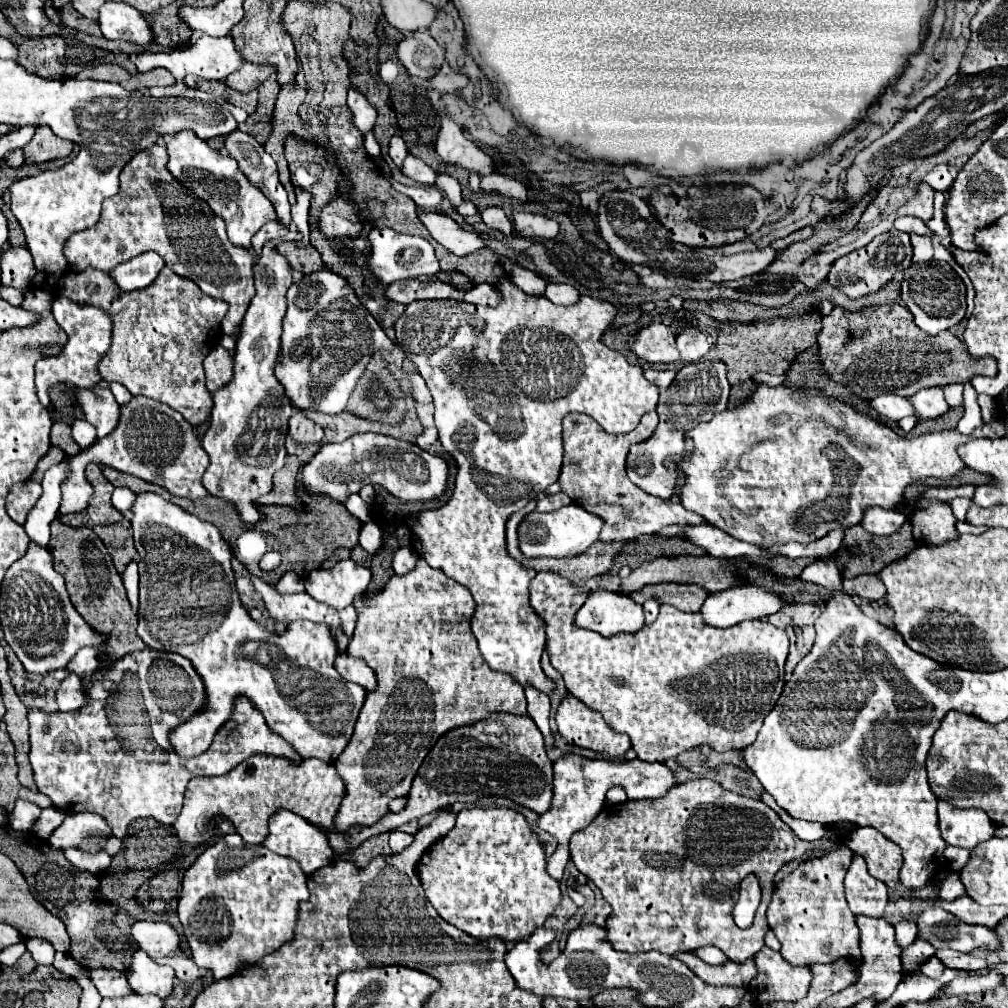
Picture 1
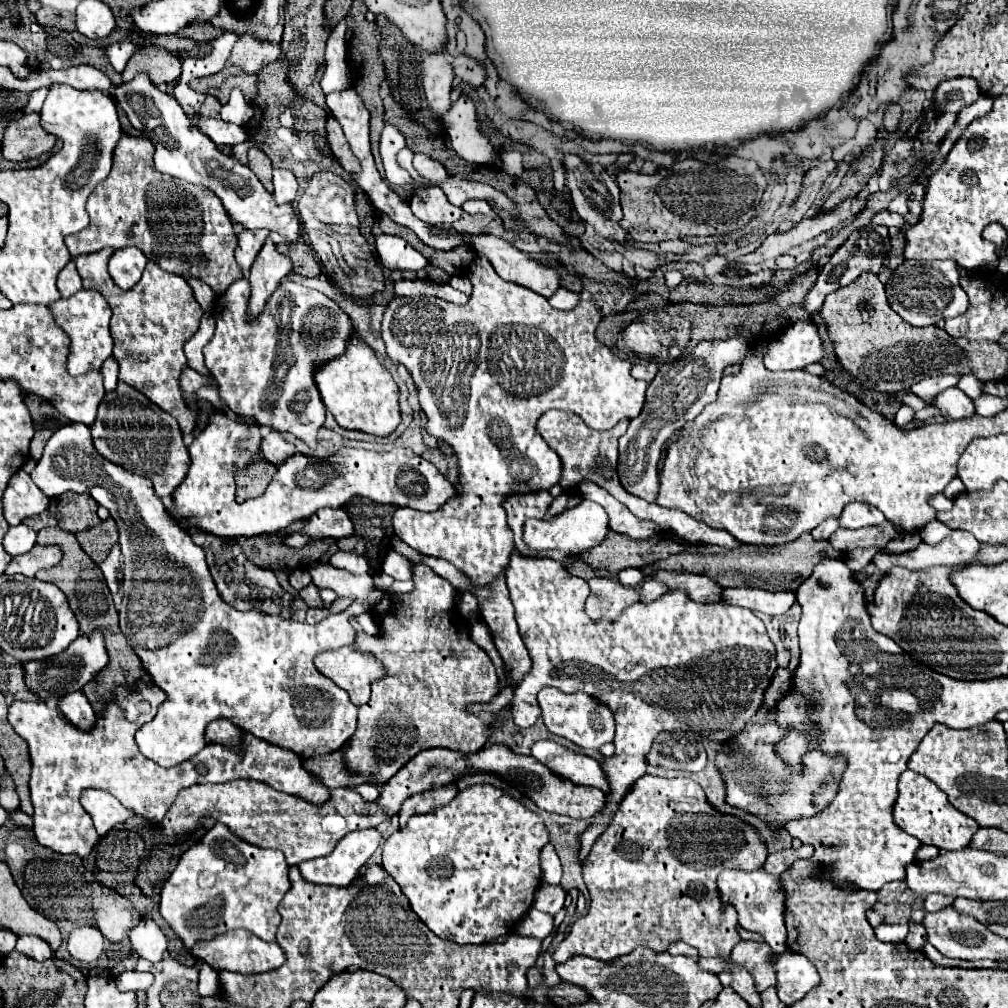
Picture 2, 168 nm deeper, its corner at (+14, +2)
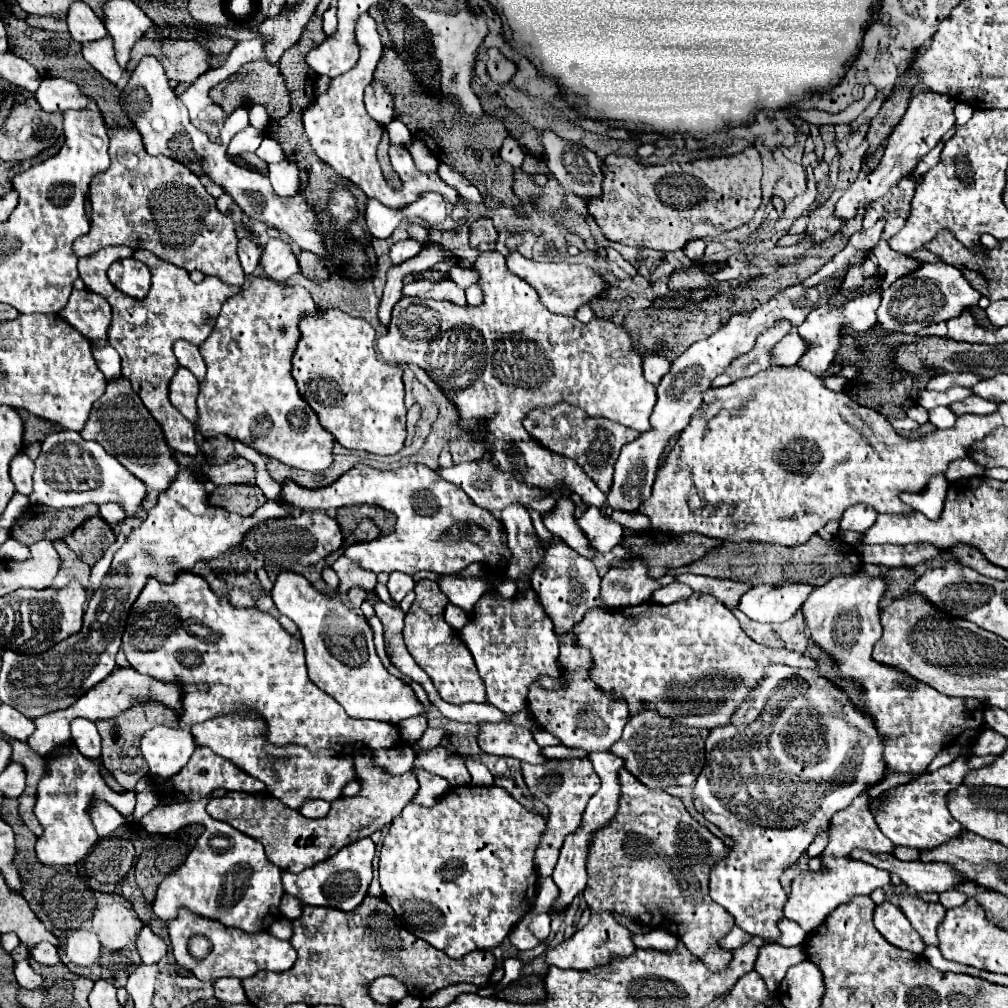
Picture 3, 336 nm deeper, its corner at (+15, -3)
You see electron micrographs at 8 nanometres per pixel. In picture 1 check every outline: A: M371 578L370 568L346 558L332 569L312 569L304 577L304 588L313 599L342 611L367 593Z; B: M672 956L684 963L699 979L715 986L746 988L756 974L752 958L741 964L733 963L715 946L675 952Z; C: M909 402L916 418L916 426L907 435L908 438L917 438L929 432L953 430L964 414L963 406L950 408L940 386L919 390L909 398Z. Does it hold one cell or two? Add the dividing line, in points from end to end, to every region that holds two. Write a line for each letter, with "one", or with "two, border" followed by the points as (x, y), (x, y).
A: one
B: two, border (695, 950), (696, 954), (711, 965), (725, 964), (728, 960)
C: two, border (949, 407), (948, 411), (941, 416), (916, 424)

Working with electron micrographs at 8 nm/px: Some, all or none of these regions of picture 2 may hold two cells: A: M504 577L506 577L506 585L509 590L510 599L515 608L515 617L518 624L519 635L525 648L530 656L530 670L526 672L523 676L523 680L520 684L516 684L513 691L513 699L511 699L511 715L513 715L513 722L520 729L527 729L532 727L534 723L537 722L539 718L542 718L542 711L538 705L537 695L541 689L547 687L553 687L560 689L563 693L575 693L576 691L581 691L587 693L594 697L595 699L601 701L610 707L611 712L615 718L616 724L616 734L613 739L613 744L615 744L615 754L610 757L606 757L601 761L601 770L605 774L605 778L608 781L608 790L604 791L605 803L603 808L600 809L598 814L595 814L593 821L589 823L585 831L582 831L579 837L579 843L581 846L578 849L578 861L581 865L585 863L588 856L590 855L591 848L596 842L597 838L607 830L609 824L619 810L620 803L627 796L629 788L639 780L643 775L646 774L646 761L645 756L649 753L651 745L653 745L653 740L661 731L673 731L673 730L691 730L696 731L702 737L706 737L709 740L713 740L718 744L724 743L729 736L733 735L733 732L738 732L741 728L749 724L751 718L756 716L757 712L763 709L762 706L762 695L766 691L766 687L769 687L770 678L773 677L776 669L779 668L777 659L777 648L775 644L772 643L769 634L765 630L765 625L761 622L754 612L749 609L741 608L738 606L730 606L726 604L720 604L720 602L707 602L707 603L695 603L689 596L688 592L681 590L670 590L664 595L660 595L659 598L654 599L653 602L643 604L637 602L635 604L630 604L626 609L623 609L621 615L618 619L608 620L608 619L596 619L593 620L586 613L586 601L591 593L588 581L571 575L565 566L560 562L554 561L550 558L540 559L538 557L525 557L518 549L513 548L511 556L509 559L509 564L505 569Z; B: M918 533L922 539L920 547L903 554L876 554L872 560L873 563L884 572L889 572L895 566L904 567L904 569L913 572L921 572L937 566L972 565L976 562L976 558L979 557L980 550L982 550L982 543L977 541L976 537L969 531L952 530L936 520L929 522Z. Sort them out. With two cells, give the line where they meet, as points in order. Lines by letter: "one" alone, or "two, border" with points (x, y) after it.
A: one
B: two, border (952, 531), (935, 544), (931, 545), (927, 542), (922, 542)

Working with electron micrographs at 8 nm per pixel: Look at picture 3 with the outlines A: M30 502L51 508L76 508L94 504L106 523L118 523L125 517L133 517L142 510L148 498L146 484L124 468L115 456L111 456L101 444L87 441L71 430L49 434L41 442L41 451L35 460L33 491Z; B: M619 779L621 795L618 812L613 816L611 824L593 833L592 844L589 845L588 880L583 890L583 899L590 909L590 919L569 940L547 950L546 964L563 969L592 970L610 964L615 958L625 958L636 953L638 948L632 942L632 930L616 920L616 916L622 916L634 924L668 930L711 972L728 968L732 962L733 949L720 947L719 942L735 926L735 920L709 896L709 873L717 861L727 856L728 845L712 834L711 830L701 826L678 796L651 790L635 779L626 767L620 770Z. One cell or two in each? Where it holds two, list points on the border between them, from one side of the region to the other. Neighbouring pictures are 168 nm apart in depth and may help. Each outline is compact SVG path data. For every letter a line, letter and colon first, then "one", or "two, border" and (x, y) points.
A: two, border (99, 507), (102, 504), (113, 502), (122, 510), (125, 516)
B: one

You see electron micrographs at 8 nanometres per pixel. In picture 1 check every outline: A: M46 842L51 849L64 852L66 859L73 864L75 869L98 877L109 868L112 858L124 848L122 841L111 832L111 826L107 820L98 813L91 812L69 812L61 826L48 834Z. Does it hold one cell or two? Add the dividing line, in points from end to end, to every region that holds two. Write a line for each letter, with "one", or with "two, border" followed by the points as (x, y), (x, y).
A: two, border (63, 851), (69, 847), (75, 847), (87, 853), (103, 851), (111, 858)

